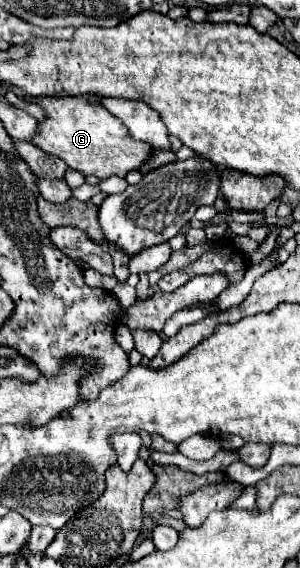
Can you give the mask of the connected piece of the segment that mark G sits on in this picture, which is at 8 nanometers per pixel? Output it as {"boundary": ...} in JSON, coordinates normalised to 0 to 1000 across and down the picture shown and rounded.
{"boundary":[[[93,171],[87,178],[133,185],[153,199],[107,252],[200,276],[233,298],[273,308],[313,308],[327,315],[360,315],[373,308],[420,312],[427,301],[460,298],[467,287],[507,273],[500,255],[440,245],[393,206],[367,202],[333,181],[307,181],[293,171]]]}

